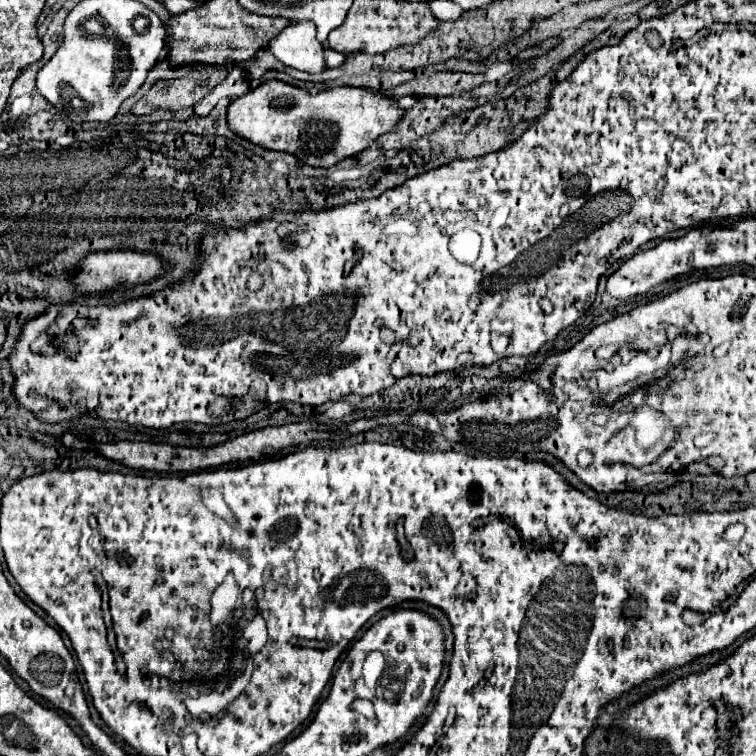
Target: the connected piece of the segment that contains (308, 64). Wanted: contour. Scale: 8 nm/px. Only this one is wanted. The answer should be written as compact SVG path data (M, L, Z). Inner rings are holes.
M307 20L287 24L273 40L269 40L267 48L285 66L307 70L311 74L325 68L323 44L315 38L315 24Z

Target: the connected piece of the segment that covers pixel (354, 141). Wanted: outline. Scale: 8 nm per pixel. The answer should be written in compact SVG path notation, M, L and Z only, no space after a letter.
M267 80L231 102L227 122L237 136L253 144L289 152L309 166L329 168L343 158L363 152L381 134L391 132L403 118L403 112L405 108L399 108L399 100L389 90L339 86L309 94L291 84Z

